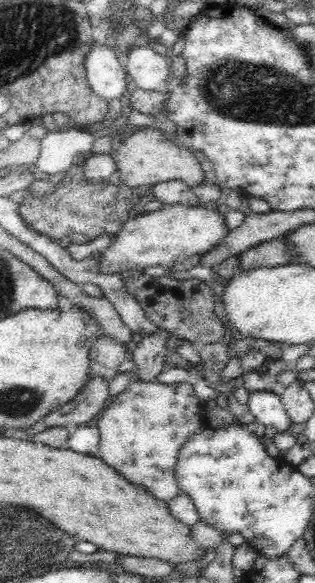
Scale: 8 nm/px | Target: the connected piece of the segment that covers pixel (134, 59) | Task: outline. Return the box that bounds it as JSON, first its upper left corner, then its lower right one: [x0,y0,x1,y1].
[124,46,172,92]

